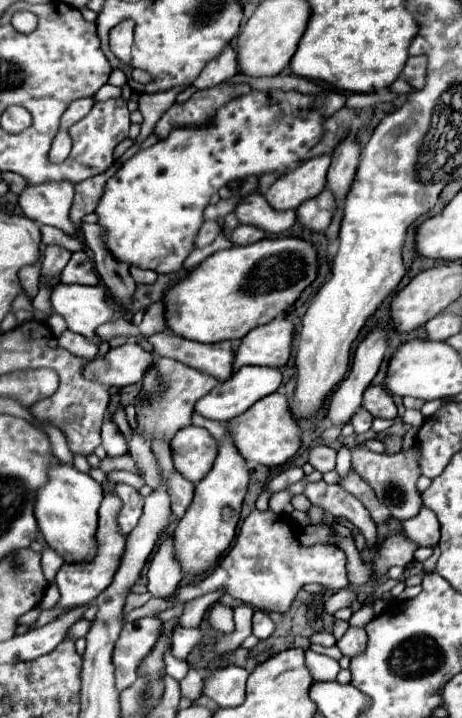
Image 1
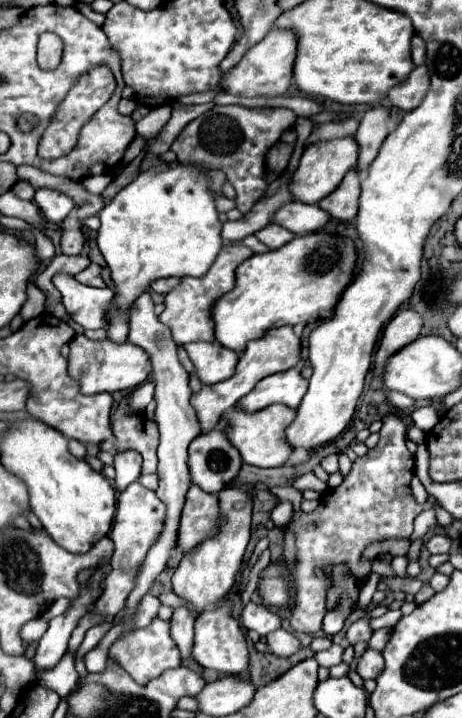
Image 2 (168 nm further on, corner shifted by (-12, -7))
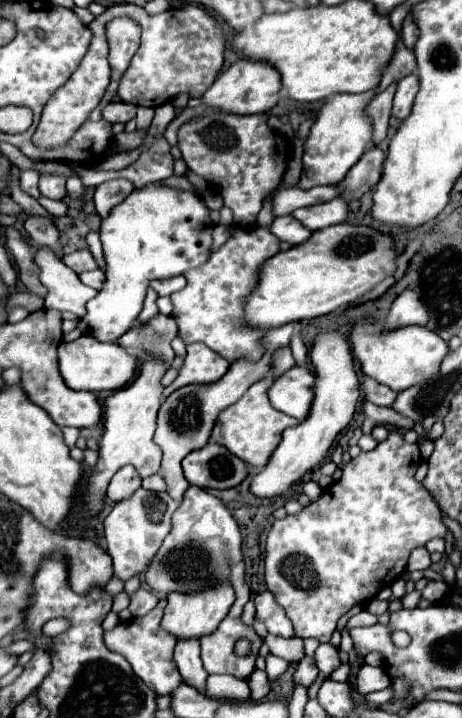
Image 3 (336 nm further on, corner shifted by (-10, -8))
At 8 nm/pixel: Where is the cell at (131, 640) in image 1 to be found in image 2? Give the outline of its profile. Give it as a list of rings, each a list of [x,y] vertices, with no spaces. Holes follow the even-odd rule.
[[[154,618],[146,628],[132,630],[132,634],[124,634],[110,646],[110,656],[138,682],[138,684],[148,684],[154,678],[160,678],[166,670],[178,668],[182,664],[180,654],[176,650],[176,644],[172,642],[170,636],[170,622]]]

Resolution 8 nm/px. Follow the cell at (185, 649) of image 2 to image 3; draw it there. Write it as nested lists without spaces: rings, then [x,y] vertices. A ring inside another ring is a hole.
[[[178,639],[174,649],[174,661],[178,665],[180,675],[184,681],[196,689],[204,687],[204,681],[208,677],[202,659],[200,659],[200,643],[196,639]]]

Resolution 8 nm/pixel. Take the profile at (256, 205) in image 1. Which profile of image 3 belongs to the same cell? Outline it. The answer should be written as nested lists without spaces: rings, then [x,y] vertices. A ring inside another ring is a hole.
[[[332,199],[328,203],[312,205],[312,207],[302,207],[292,213],[294,219],[298,219],[306,229],[318,231],[336,223],[342,223],[348,215],[348,203],[342,199]]]

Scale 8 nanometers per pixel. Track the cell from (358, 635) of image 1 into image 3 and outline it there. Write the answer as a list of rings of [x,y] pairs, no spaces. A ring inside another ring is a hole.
[[[362,665],[362,669],[358,671],[358,691],[364,693],[372,693],[372,691],[380,691],[386,689],[390,685],[390,677],[384,671],[384,667],[372,667],[372,665]]]

